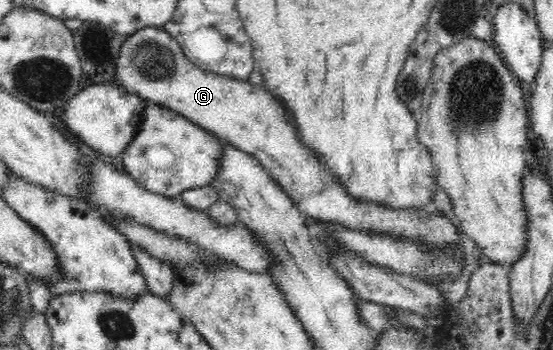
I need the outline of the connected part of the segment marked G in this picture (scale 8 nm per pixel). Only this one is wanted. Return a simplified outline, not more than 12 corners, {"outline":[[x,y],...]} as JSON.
{"outline":[[164,28],[114,82],[251,154],[304,216],[457,244],[432,205],[353,199],[265,87],[199,69]]}

